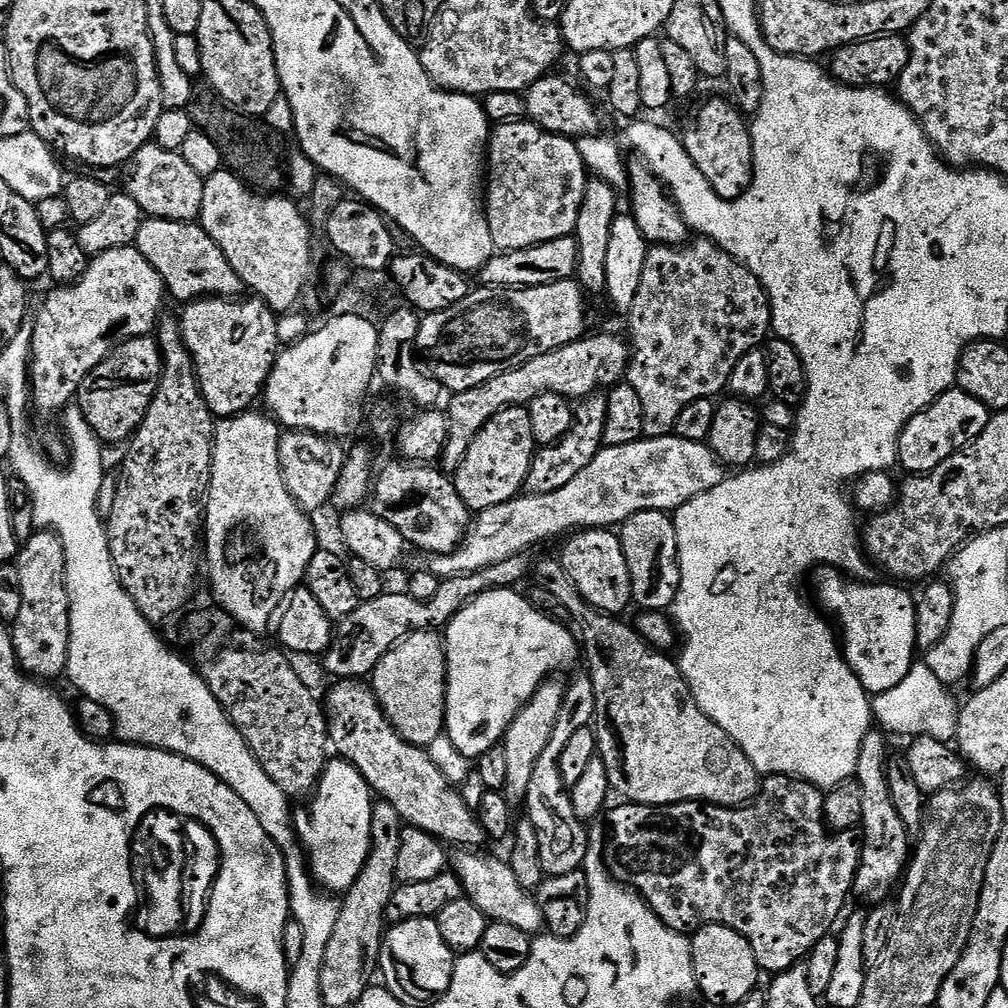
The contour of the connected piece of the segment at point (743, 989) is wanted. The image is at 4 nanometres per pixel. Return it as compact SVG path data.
M710 924L697 936L700 937L695 937L694 948L698 953L699 991L701 993L704 991L712 1000L721 1000L722 1003L732 1004L732 1006L738 1006L743 1000L749 1000L757 991L756 987L760 984L760 966L762 970L762 960L758 955L757 945L743 936L739 930L732 929L728 925Z

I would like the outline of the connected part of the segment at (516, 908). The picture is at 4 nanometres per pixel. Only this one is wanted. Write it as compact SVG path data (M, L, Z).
M460 850L451 857L450 864L455 875L464 881L465 891L470 895L471 903L478 910L485 913L492 922L505 924L506 926L518 926L518 930L539 933L540 927L545 927L546 912L535 900L533 893L529 891L519 880L511 868L509 861L496 856L483 856L480 850Z

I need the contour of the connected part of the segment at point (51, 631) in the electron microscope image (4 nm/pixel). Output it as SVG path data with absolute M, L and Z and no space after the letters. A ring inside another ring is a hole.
M36 532L31 542L31 554L24 566L19 567L20 589L23 594L23 608L13 625L13 644L17 650L23 669L52 682L55 676L63 677L68 670L68 655L72 649L72 626L74 611L68 586L67 554L68 550L60 536L53 532Z

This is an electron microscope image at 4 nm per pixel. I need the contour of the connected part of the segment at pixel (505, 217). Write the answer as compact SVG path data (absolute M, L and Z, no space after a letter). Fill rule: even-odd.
M531 122L499 125L491 135L490 151L486 156L486 211L497 249L500 252L513 252L573 235L587 194L590 181L588 172L589 165L575 139L547 132Z

